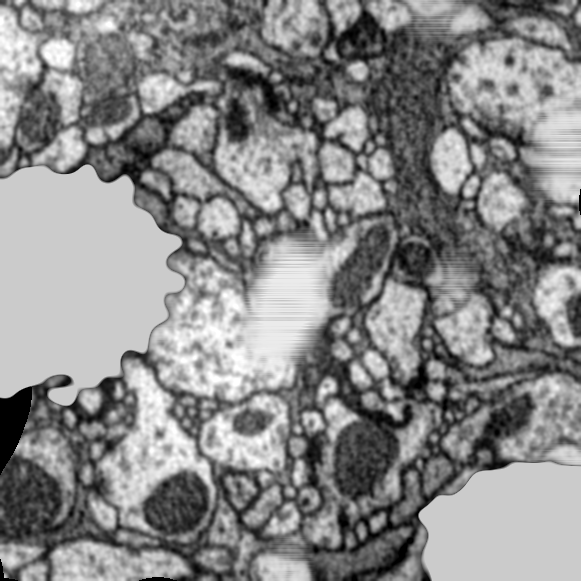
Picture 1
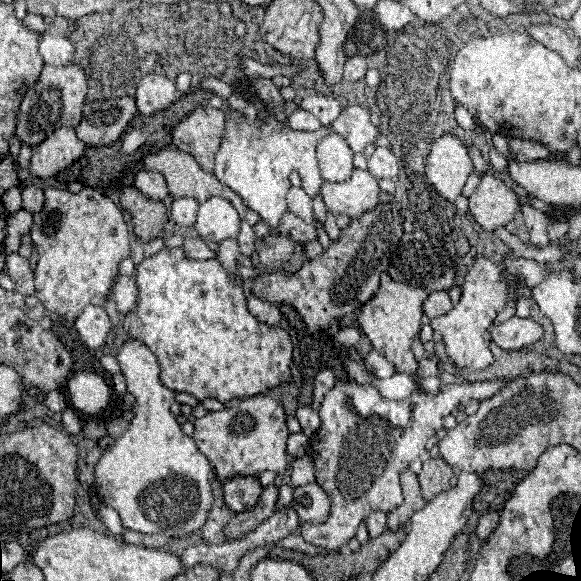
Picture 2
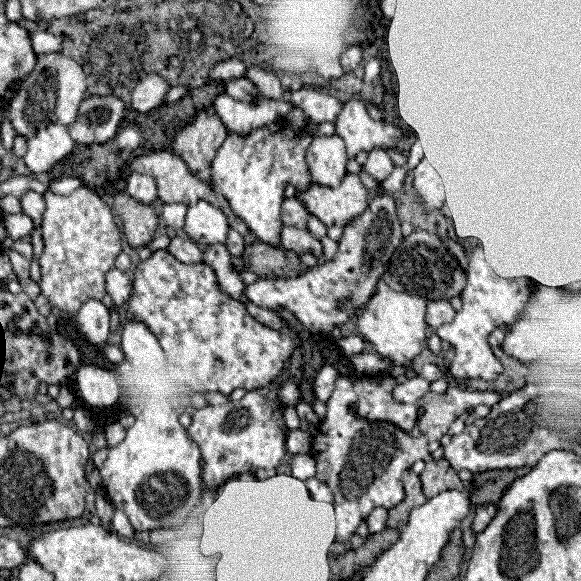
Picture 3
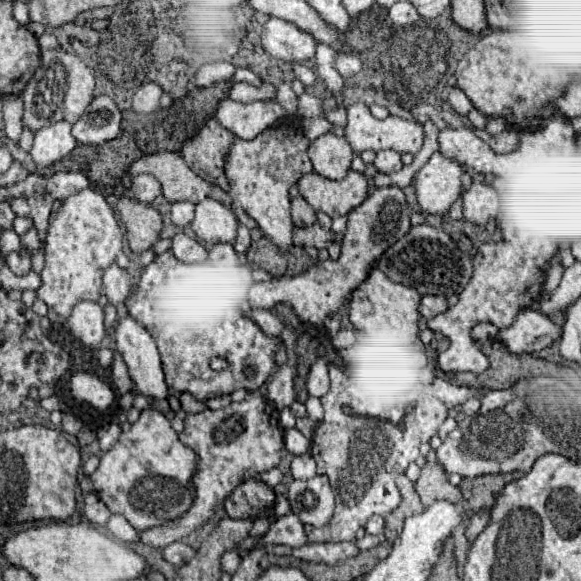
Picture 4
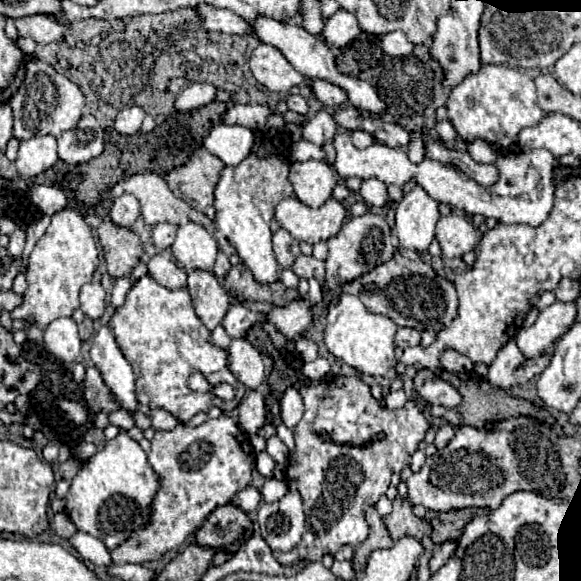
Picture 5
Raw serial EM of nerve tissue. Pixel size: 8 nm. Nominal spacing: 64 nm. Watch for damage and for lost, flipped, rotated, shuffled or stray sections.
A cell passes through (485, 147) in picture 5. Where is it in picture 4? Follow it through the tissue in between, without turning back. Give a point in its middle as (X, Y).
(495, 125)

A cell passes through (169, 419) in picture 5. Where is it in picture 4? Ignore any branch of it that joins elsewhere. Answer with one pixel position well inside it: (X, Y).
(189, 404)

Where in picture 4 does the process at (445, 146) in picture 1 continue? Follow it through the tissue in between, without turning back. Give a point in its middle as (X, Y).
(439, 184)

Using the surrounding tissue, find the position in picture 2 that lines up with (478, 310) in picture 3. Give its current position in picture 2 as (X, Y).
(474, 304)

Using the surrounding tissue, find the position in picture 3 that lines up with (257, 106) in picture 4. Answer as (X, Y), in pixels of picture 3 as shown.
(258, 103)

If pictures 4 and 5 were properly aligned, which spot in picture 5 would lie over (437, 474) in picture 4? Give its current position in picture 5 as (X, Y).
(408, 505)

